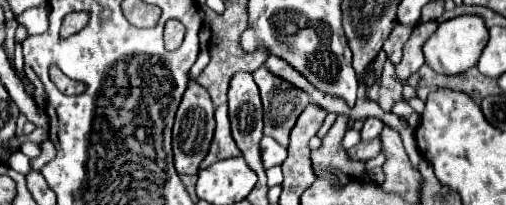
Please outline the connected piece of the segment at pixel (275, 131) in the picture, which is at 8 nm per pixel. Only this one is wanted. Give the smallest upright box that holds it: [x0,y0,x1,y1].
[255,67,309,147]

